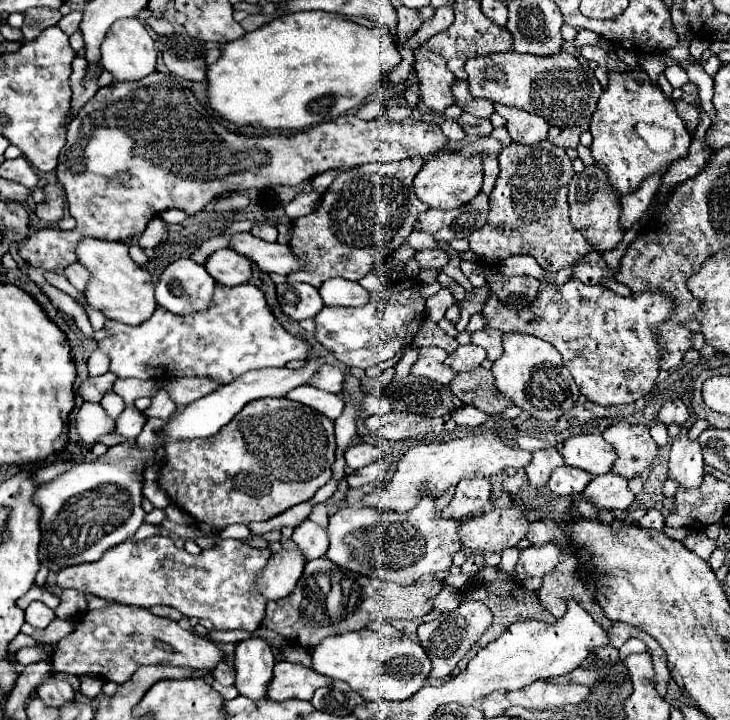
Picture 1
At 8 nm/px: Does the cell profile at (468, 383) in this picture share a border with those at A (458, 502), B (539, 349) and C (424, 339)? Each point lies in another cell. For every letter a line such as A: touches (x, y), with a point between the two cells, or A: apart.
A: apart
B: touches (499, 389)
C: apart

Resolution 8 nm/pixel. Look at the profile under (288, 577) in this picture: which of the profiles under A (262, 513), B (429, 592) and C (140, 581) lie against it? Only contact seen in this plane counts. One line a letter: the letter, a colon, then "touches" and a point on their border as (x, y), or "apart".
A: apart
B: touches (294, 588)
C: touches (259, 576)

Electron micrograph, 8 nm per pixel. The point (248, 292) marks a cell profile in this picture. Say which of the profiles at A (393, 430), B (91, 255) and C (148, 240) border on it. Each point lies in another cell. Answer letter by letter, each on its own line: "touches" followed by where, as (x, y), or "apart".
A: apart
B: touches (133, 324)
C: apart

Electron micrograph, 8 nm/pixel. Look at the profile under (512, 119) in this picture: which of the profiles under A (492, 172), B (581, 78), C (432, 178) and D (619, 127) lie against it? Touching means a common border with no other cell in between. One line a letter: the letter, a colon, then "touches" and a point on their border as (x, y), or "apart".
A: apart
B: touches (525, 110)
C: apart
D: apart

